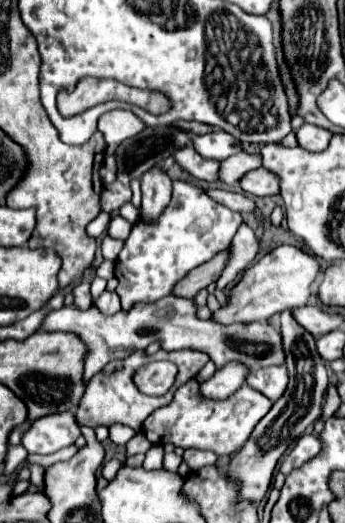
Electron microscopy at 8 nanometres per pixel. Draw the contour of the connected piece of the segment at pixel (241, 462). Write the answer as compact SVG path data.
M282 311L282 345L286 349L286 367L290 377L288 387L284 395L272 405L272 409L260 419L246 445L230 459L228 465L228 477L240 483L238 499L250 501L254 505L264 499L278 459L286 453L294 439L298 439L316 419L320 419L328 385L324 361L316 351L316 339L294 321L290 311Z

